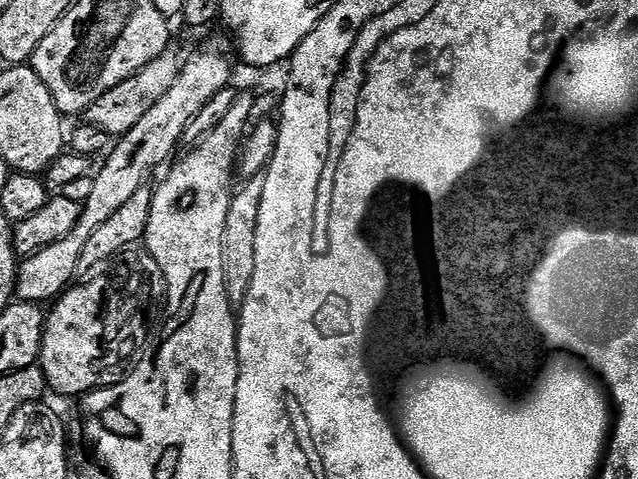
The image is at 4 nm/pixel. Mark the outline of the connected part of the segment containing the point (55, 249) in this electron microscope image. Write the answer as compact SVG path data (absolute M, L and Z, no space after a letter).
M214 46L196 51L187 62L185 59L181 63L172 88L168 88L168 92L164 92L164 96L160 96L160 100L156 100L156 104L152 104L150 111L138 121L136 128L121 135L105 155L106 163L99 168L98 174L96 170L93 175L92 196L82 203L76 228L72 228L64 240L56 240L56 244L48 244L48 248L40 248L40 252L19 261L16 294L21 301L50 304L70 289L79 277L80 256L96 228L103 226L119 208L124 208L124 204L132 200L132 196L136 196L136 192L140 192L142 186L151 181L150 173L157 166L165 167L171 161L170 153L179 149L184 128L188 128L192 116L196 116L196 112L200 112L200 108L204 108L216 92L230 85L230 62L225 52Z

